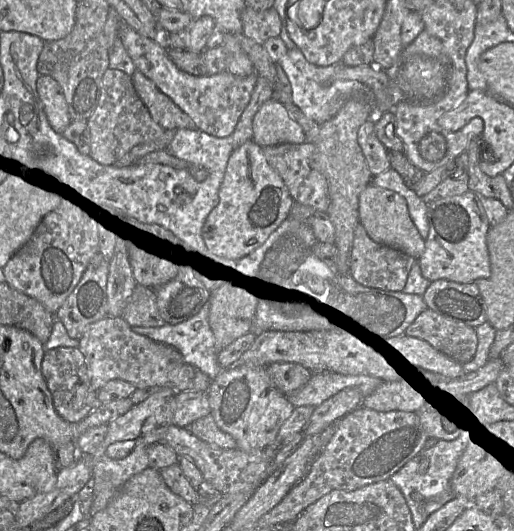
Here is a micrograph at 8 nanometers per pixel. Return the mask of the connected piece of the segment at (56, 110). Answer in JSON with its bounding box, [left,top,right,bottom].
[37,75,71,133]

